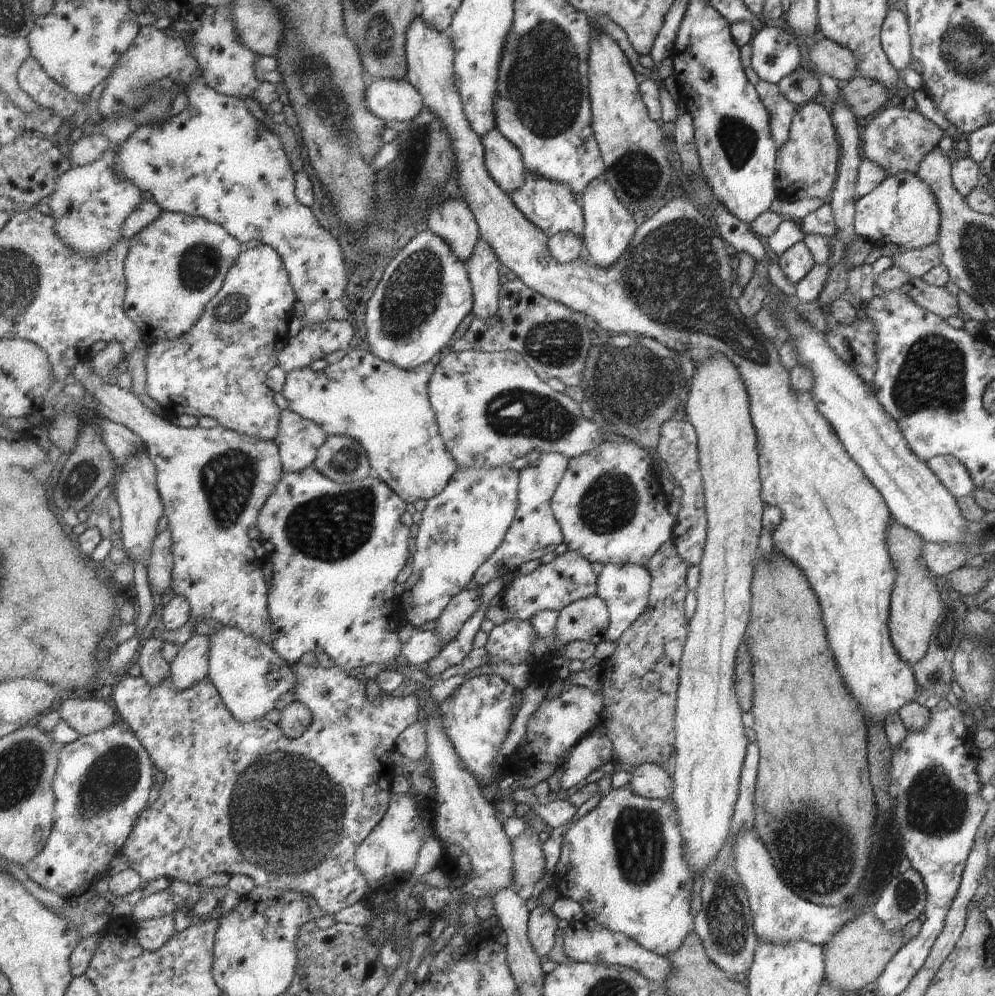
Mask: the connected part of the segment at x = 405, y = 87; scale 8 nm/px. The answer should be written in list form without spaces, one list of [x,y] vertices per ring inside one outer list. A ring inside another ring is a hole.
[[[371,78],[366,97],[370,109],[386,122],[409,122],[426,108],[423,95],[407,78]]]

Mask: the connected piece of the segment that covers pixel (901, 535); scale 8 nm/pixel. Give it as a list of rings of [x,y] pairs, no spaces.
[[[891,518],[886,524],[884,542],[895,571],[887,619],[889,638],[901,660],[911,666],[926,653],[935,619],[943,612],[943,603],[933,580],[934,574],[926,569],[922,559],[924,540]]]

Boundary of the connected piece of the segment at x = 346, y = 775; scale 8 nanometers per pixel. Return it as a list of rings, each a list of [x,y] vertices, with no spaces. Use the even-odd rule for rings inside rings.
[[[301,662],[292,666],[296,674],[295,693],[296,700],[305,703],[307,708],[312,710],[313,722],[309,730],[298,739],[290,739],[278,723],[261,719],[257,722],[239,722],[234,714],[225,706],[222,694],[218,687],[211,682],[209,676],[200,680],[196,685],[185,690],[177,690],[172,681],[171,674],[165,677],[158,685],[151,685],[146,676],[141,674],[137,677],[125,677],[114,688],[109,689],[116,704],[116,710],[120,716],[140,738],[143,746],[146,746],[156,770],[164,773],[164,783],[160,794],[155,802],[148,804],[145,810],[139,815],[138,824],[135,830],[127,839],[126,845],[121,854],[130,858],[131,869],[135,869],[142,876],[145,882],[153,882],[159,878],[167,880],[179,880],[189,885],[197,884],[213,874],[228,872],[233,875],[250,876],[259,887],[268,889],[291,889],[310,895],[316,906],[317,913],[337,914],[339,910],[347,908],[351,904],[357,904],[367,894],[375,890],[375,886],[367,880],[366,876],[358,869],[356,854],[363,841],[374,832],[375,828],[390,808],[391,782],[396,775],[397,766],[391,759],[386,759],[388,754],[396,751],[396,742],[399,735],[403,734],[411,725],[421,719],[423,704],[418,693],[410,688],[400,697],[391,697],[389,694],[378,694],[371,699],[365,692],[365,680],[358,680],[349,677],[340,667],[321,668],[316,666],[305,666]]]

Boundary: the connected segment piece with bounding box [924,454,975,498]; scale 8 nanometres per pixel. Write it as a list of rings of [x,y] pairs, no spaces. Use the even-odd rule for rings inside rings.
[[[937,455],[924,462],[954,498],[970,495],[975,486],[967,469],[951,455]]]

